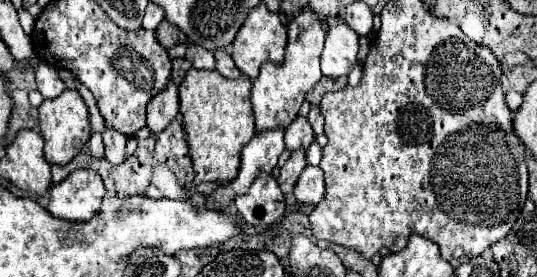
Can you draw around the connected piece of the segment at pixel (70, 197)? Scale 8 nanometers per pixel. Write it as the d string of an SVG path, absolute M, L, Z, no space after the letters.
M76 170L48 192L48 212L64 220L90 220L104 198L104 184L98 172Z

